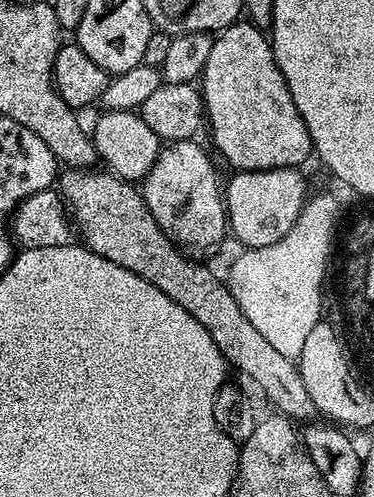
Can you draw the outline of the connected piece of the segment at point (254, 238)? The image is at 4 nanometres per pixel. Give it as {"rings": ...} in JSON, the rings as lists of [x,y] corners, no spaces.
{"rings":[[[292,167],[267,171],[238,171],[224,187],[228,231],[243,244],[243,248],[272,245],[292,229],[306,204],[306,179],[301,170]]]}

